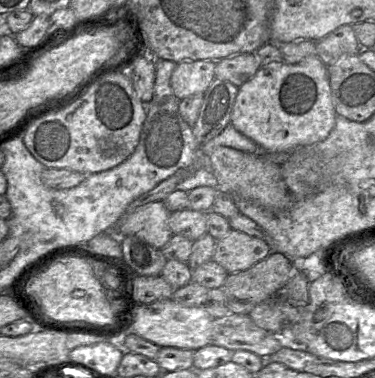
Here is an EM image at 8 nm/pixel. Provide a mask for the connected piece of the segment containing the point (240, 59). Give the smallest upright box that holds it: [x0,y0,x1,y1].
[215,53,261,87]

